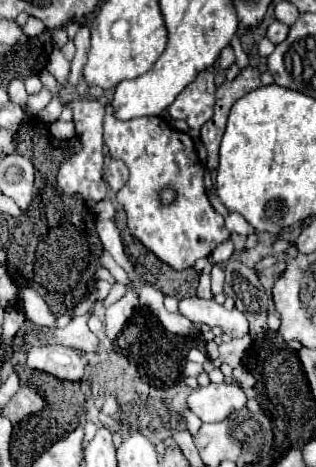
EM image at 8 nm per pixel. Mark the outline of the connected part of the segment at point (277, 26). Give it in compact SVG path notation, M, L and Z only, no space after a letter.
M273 21L271 25L269 25L269 29L267 29L267 39L271 41L271 43L281 43L281 41L285 41L285 37L287 37L287 31L289 31L289 27L287 25L283 25L283 23L279 23L279 21Z

